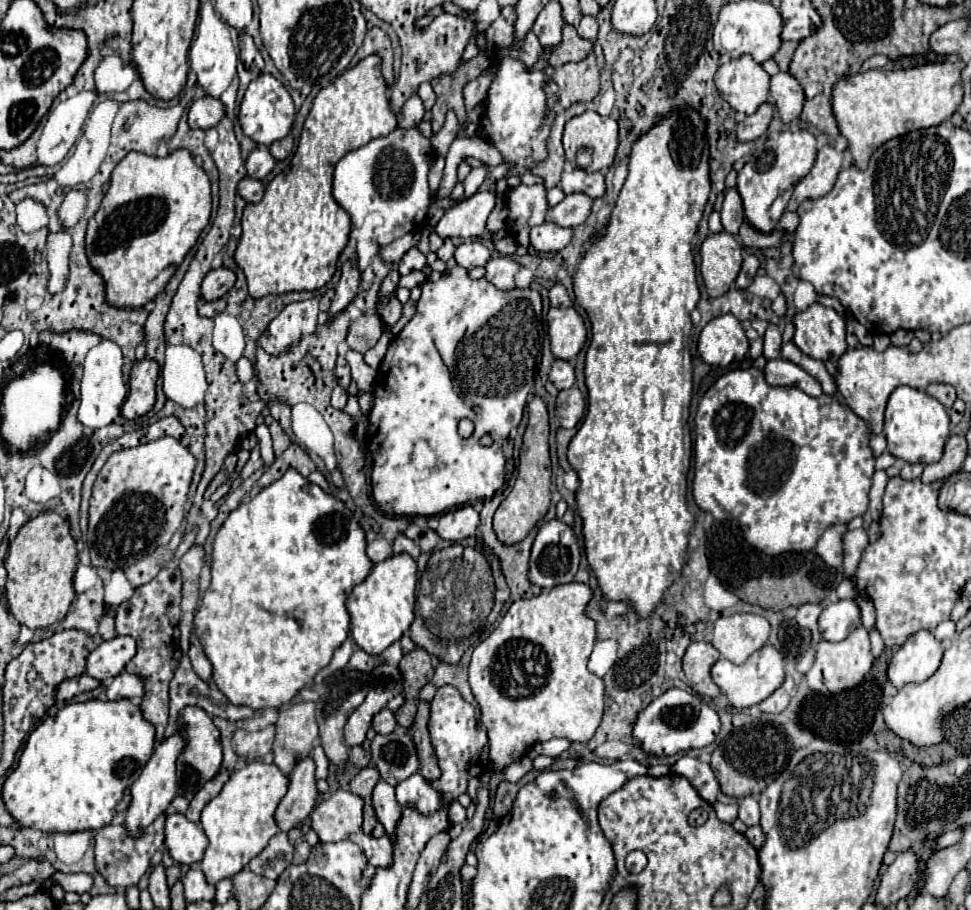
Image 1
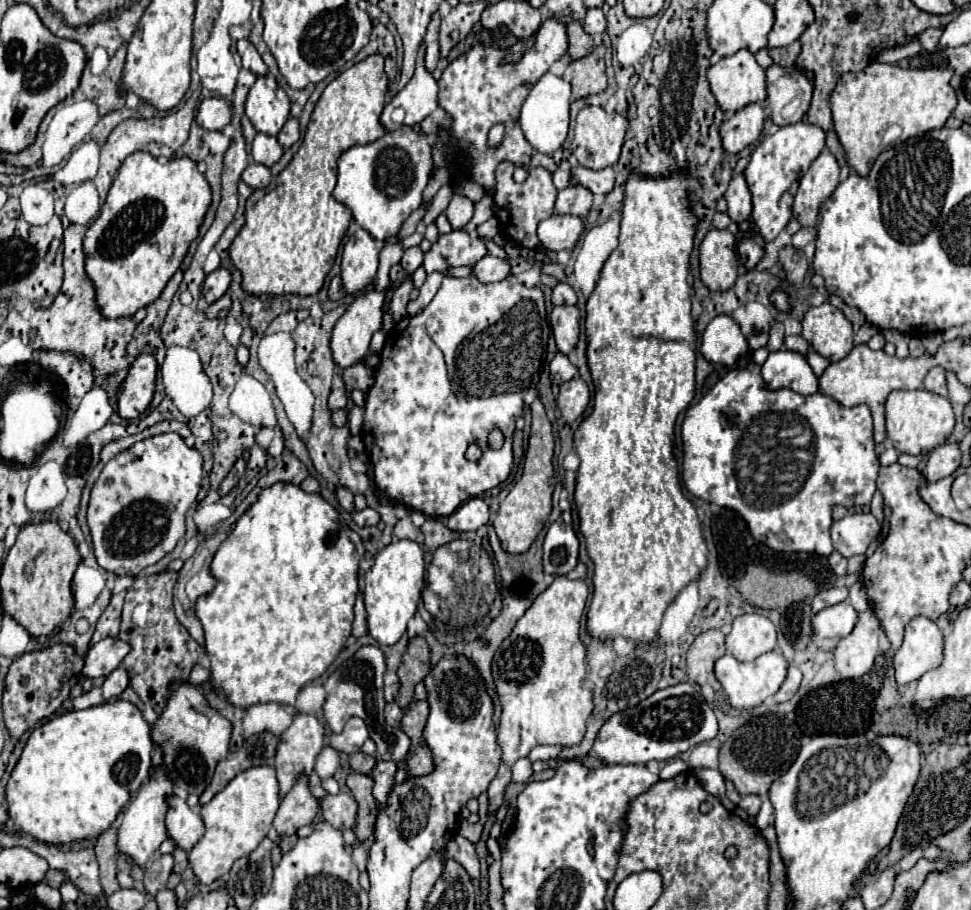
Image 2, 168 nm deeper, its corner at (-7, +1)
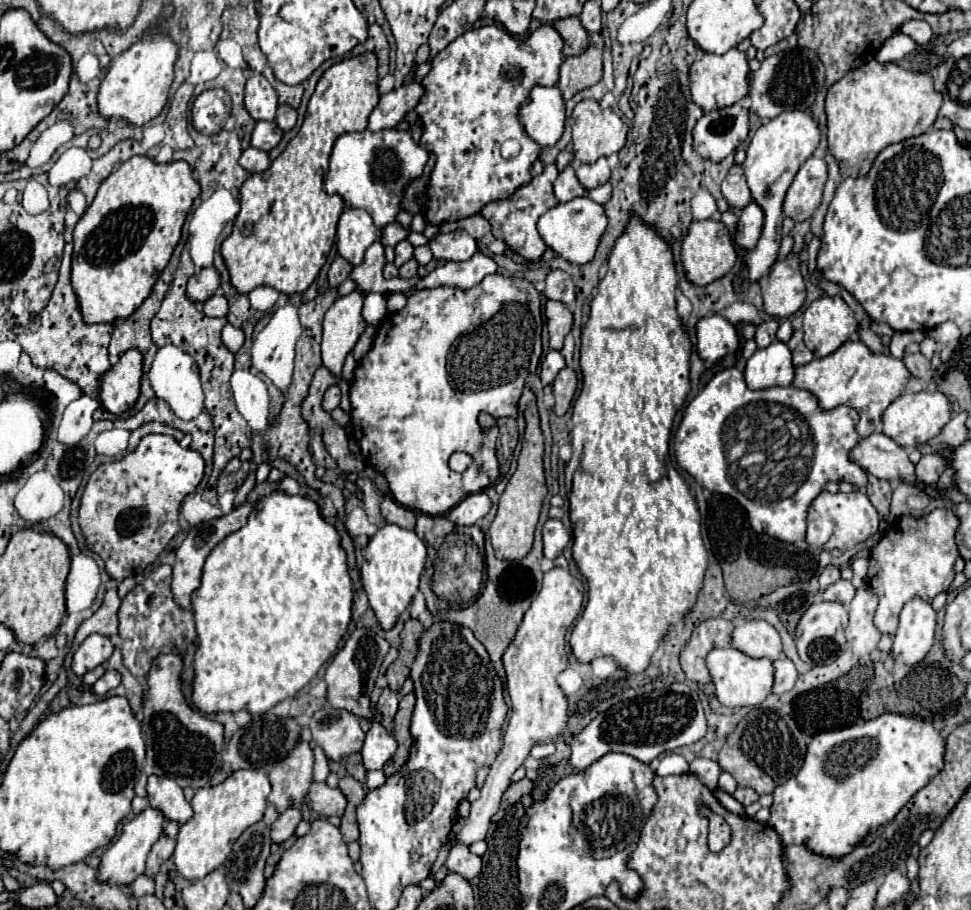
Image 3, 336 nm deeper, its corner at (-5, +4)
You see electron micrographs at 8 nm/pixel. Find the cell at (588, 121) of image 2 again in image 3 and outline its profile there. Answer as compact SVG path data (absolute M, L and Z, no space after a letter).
M581 100L571 114L571 122L573 122L575 160L581 164L593 164L601 156L611 156L625 146L625 136L629 126L613 110L605 112L597 100Z

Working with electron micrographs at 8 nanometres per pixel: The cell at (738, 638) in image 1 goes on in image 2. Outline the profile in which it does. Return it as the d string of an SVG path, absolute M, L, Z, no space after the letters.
M741 615L733 621L733 629L725 639L727 653L737 661L753 661L775 649L775 625L763 615Z

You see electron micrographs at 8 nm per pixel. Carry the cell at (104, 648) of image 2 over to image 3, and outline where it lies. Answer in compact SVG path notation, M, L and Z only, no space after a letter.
M91 634L77 648L77 652L73 654L73 666L71 666L71 670L77 676L83 676L85 672L93 670L95 666L105 664L111 658L113 652L115 652L115 646L113 646L113 642L109 638L105 638L101 634Z

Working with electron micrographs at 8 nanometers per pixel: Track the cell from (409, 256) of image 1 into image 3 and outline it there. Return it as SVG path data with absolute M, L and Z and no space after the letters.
M403 240L395 246L395 266L403 266L407 260L413 258L413 246L409 240Z

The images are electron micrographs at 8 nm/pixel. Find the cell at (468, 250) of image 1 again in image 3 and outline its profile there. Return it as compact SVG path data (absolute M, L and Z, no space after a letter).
M455 230L449 234L437 234L429 248L437 262L463 262L477 252L475 238L465 230Z

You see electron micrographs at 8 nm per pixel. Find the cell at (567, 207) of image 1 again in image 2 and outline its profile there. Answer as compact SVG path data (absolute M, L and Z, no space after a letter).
M581 185L561 189L555 201L555 213L557 215L577 215L587 217L593 203L593 193Z

